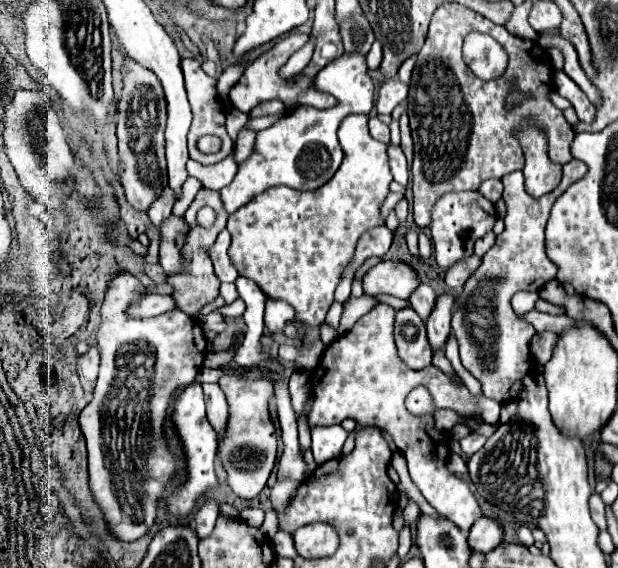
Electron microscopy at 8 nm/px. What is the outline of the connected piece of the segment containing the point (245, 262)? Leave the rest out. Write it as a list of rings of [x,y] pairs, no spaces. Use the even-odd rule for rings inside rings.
[[[348,115],[340,123],[337,136],[344,157],[340,169],[326,185],[314,191],[296,191],[286,185],[270,187],[252,197],[236,211],[236,215],[230,215],[226,225],[232,235],[228,255],[238,275],[260,285],[266,297],[292,305],[296,311],[294,319],[306,327],[318,327],[326,319],[326,313],[334,301],[334,289],[342,277],[342,269],[352,259],[358,237],[366,229],[380,225],[380,205],[388,195],[388,185],[392,181],[388,167],[388,145],[370,137],[368,115]]]

